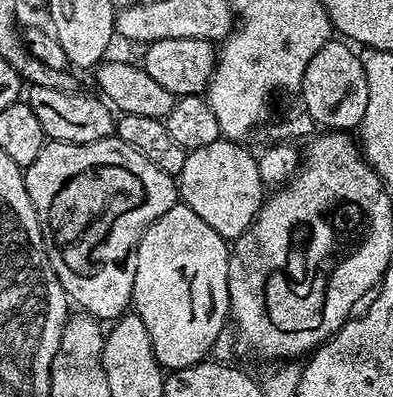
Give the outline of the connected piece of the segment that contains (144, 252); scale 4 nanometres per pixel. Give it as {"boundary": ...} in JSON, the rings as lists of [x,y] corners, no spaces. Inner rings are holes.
{"boundary":[[[175,204],[172,208],[168,208],[168,212],[164,212],[164,216],[156,219],[144,232],[144,236],[138,245],[138,255],[136,256],[136,280],[132,288],[132,310],[144,322],[144,326],[148,330],[148,336],[151,337],[155,358],[159,365],[167,371],[183,370],[197,362],[207,361],[211,357],[210,349],[217,344],[218,337],[222,334],[222,329],[228,326],[228,319],[230,318],[230,293],[228,292],[230,251],[231,247],[228,245],[227,239],[219,236],[216,228],[211,228],[209,224],[204,224],[204,220],[200,220],[200,216],[196,216],[196,212],[192,212],[192,208],[188,208],[184,204]]]}

